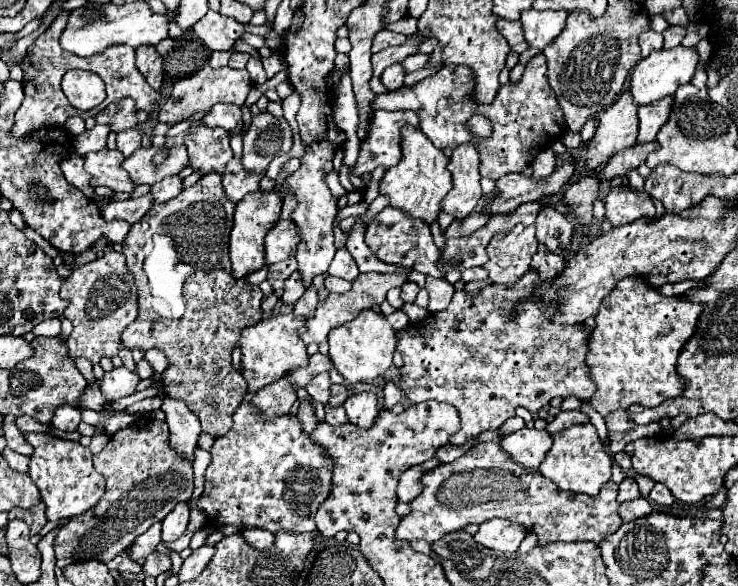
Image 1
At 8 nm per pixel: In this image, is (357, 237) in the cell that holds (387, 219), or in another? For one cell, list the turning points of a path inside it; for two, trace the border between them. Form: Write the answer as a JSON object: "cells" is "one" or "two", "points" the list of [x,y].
{"cells":"two","points":[[367,227],[365,243],[367,243],[369,249],[377,256],[377,259],[398,268]]}

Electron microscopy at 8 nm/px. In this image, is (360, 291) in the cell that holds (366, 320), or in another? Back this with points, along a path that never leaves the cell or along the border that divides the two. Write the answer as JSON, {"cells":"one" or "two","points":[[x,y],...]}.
{"cells":"two","points":[[327,341],[331,329],[345,323],[350,323],[353,319],[357,318],[361,311],[374,309]]}

